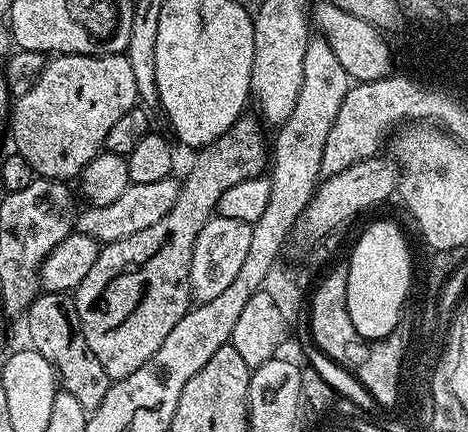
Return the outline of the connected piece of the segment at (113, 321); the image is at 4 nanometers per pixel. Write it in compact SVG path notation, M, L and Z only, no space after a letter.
M242 116L226 134L219 136L219 140L215 140L198 153L201 155L194 160L193 167L189 170L189 175L183 178L179 196L175 200L175 204L171 206L171 212L167 212L167 216L163 216L163 220L159 220L156 224L151 224L151 228L143 228L143 232L135 232L135 236L127 236L127 240L115 240L114 242L104 243L98 249L95 265L89 269L87 276L83 276L83 280L77 285L75 301L77 311L79 312L81 331L87 340L87 348L91 348L91 352L95 352L95 360L99 360L99 364L103 364L103 372L107 372L109 379L126 378L127 376L131 376L131 372L135 372L135 368L147 364L147 360L151 360L151 356L155 356L155 352L159 352L159 347L163 345L163 340L167 340L168 334L171 333L171 328L175 328L175 324L179 324L179 320L183 320L183 316L191 308L191 291L189 288L191 256L195 248L195 240L199 236L199 232L203 232L203 224L207 224L209 219L214 217L217 205L219 204L219 196L223 196L223 192L227 192L227 188L231 188L233 185L239 184L248 178L258 177L264 171L261 170L264 166L266 169L267 138L265 142L265 134L261 131L262 123L256 117L254 117L255 119L249 117Z

